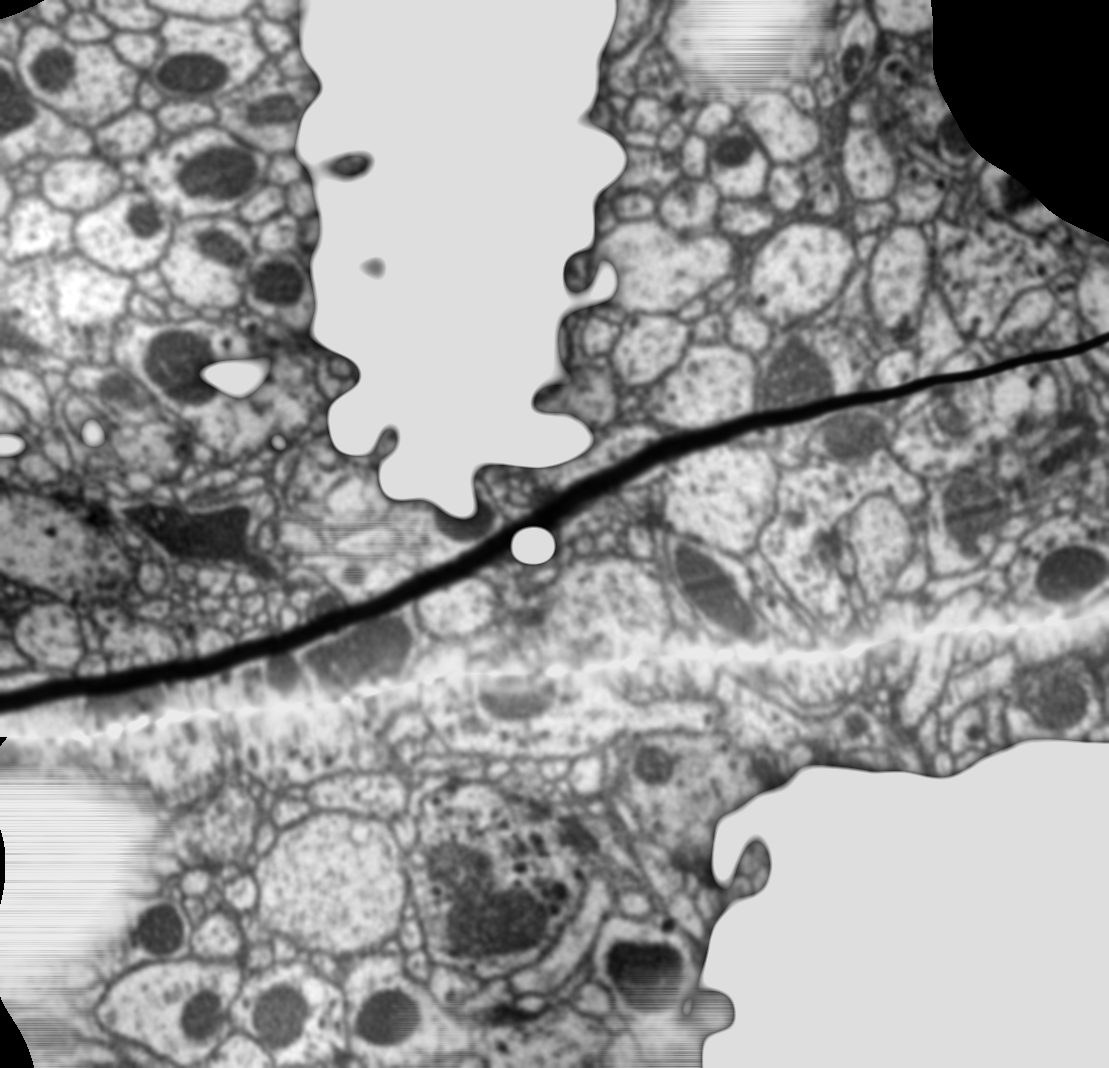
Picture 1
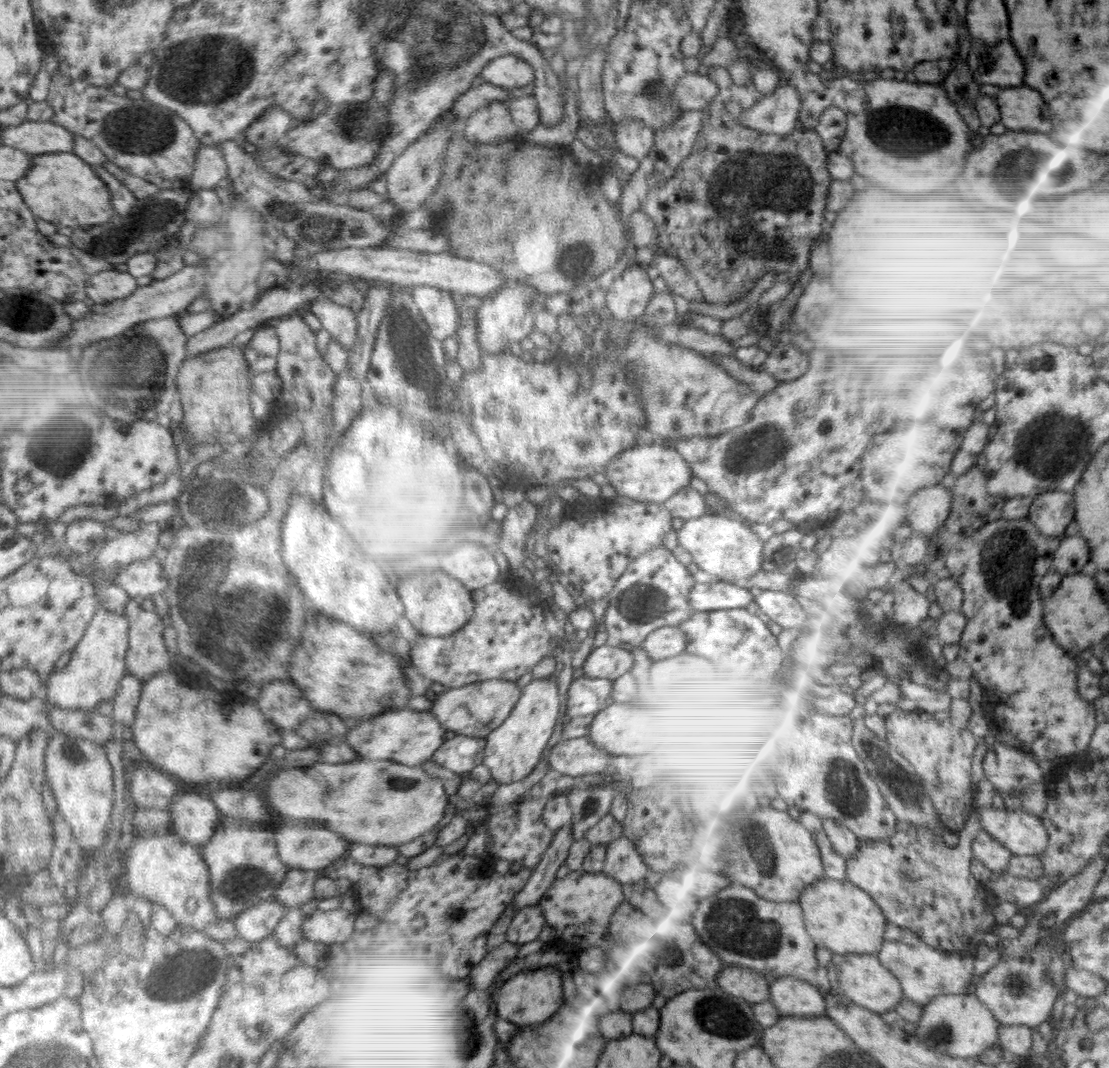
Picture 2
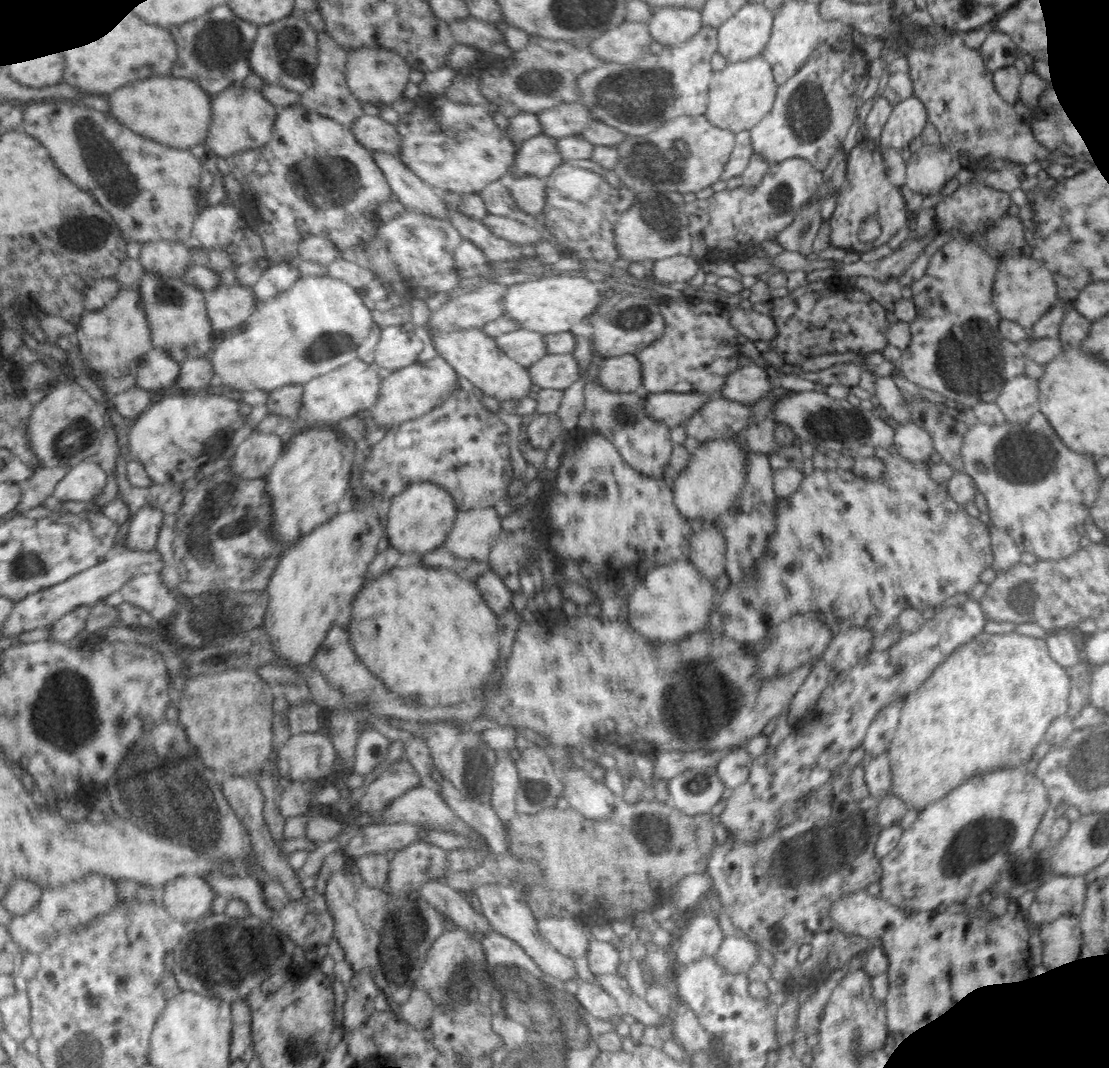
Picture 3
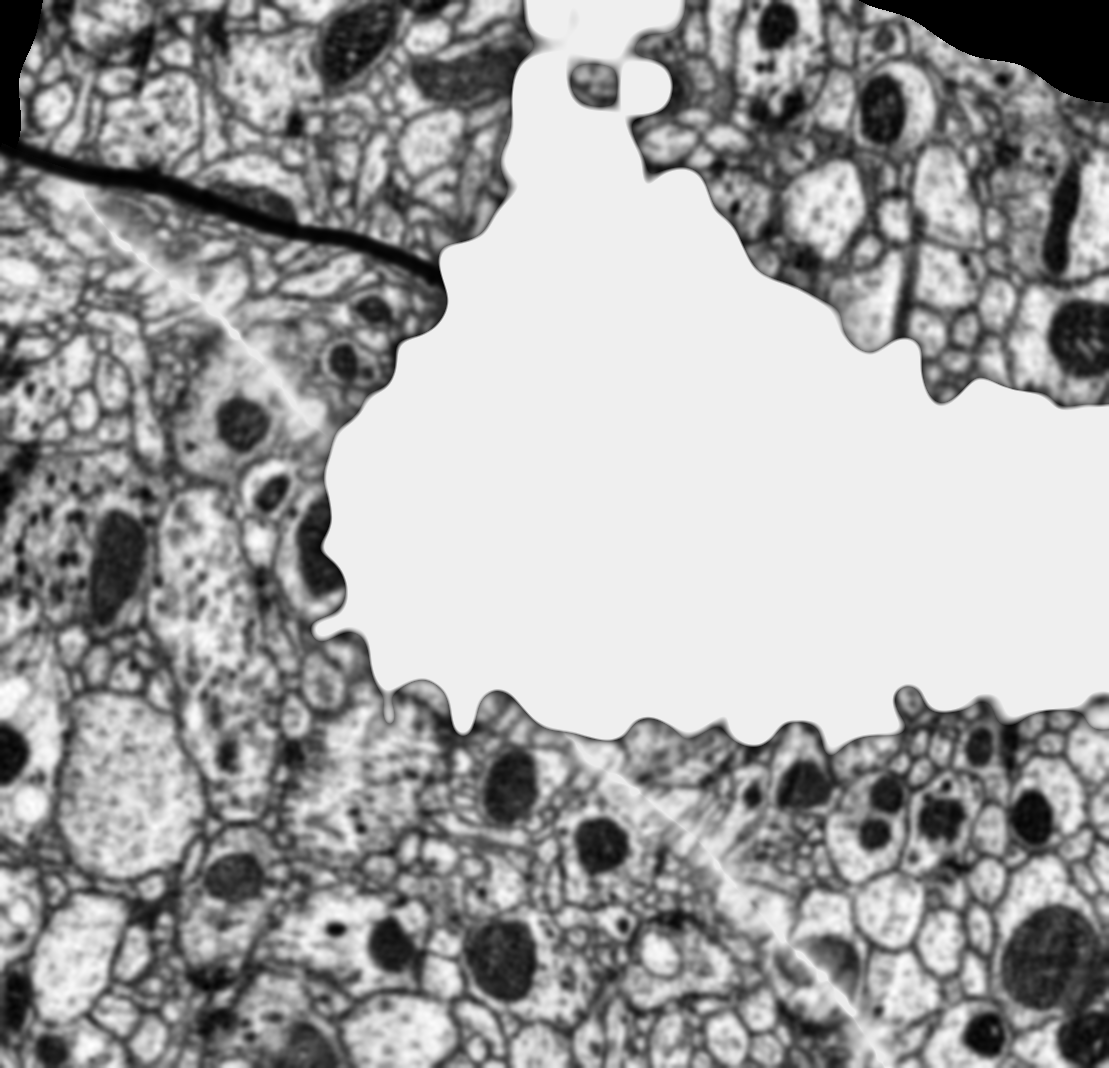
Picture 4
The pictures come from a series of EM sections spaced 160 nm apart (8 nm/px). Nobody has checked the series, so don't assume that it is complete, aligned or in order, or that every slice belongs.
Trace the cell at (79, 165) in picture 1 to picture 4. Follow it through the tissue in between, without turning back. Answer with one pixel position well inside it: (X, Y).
(942, 940)

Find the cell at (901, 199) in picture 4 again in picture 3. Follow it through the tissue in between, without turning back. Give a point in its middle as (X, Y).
(157, 370)

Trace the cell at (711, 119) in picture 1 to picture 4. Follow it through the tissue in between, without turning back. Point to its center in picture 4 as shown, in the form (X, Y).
(998, 304)

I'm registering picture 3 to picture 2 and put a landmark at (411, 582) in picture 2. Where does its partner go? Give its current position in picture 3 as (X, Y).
(407, 527)

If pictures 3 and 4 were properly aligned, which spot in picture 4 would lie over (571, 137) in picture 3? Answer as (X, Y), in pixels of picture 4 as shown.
(926, 758)

